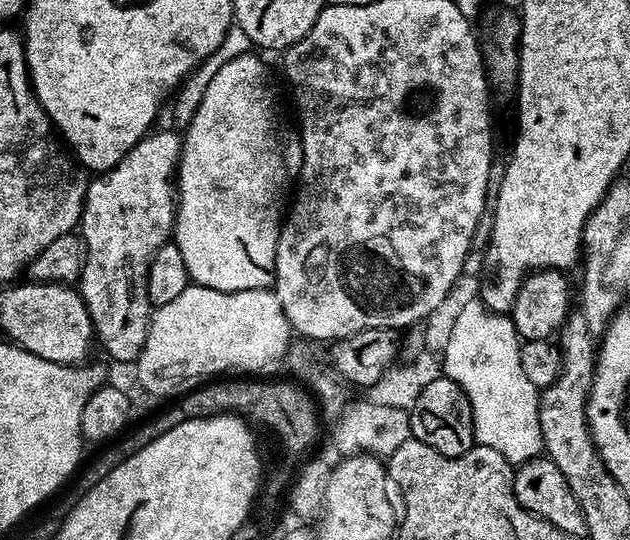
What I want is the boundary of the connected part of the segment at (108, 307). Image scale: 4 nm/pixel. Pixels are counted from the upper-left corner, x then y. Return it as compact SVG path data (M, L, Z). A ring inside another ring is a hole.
M167 130L168 132L156 132L139 140L132 149L126 154L126 158L122 158L122 162L118 162L108 172L99 173L89 183L88 193L84 196L84 213L80 215L80 222L78 225L78 235L84 242L84 269L78 281L78 291L80 297L86 302L88 313L92 319L92 327L94 329L95 337L104 346L105 350L109 352L116 360L121 360L122 363L128 364L139 361L140 352L146 346L146 338L148 337L148 327L152 321L152 313L154 311L153 305L148 302L148 271L150 270L150 262L154 258L154 254L164 244L169 243L170 237L174 232L174 225L176 223L176 210L178 207L178 188L172 185L172 179L177 179L178 169L182 164L182 136L179 131Z

